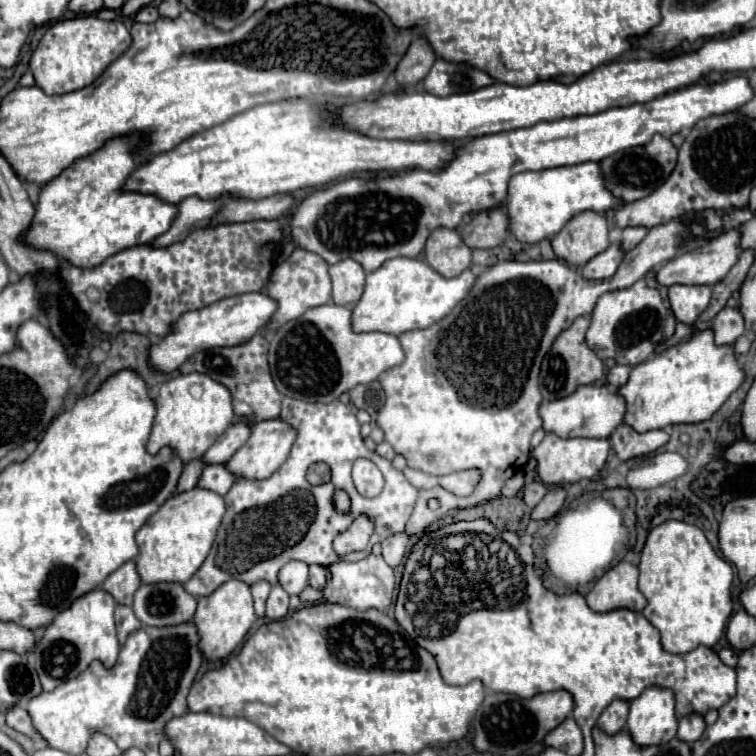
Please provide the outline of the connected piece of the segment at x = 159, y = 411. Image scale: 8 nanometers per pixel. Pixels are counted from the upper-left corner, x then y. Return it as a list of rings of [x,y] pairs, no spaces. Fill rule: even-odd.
[[[198,372],[166,380],[154,396],[154,404],[156,418],[146,448],[150,454],[158,454],[164,446],[172,448],[184,464],[200,458],[234,420],[230,392],[222,384]]]

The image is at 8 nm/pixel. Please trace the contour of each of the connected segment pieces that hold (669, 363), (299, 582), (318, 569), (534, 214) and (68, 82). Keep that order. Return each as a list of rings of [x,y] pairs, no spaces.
[[[704,330],[632,368],[628,382],[616,394],[626,402],[624,422],[636,432],[648,432],[668,424],[708,420],[742,382],[744,372],[732,346],[716,346],[712,330]]]
[[[288,562],[280,570],[280,586],[288,594],[300,594],[308,586],[308,564],[304,562]]]
[[[310,566],[310,586],[320,588],[326,584],[326,568],[324,566]]]
[[[576,164],[568,168],[548,168],[544,172],[520,172],[508,182],[506,214],[510,222],[510,234],[520,242],[536,244],[544,238],[552,238],[560,228],[576,214],[592,210],[606,212],[612,206],[620,206],[600,180],[598,164]]]
[[[76,16],[46,30],[30,56],[30,72],[46,94],[66,94],[92,84],[132,44],[130,32],[120,20],[108,22],[96,16]]]

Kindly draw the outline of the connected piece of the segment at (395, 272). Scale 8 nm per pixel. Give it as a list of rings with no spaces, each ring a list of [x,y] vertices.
[[[392,258],[386,260],[378,270],[366,276],[364,294],[352,308],[352,330],[354,332],[386,332],[402,334],[408,330],[428,328],[452,312],[452,308],[468,294],[474,284],[472,270],[464,270],[456,278],[444,278],[424,260],[414,258]]]

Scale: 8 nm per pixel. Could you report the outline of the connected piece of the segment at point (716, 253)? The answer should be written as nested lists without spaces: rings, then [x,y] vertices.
[[[732,230],[728,232],[728,236],[720,236],[720,240],[710,240],[708,244],[700,248],[680,252],[678,256],[674,256],[670,262],[666,262],[664,266],[656,270],[656,280],[662,286],[672,286],[672,284],[708,284],[712,286],[728,274],[728,268],[736,264],[738,256],[740,256],[740,248],[736,248],[736,230]]]

